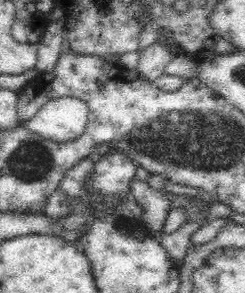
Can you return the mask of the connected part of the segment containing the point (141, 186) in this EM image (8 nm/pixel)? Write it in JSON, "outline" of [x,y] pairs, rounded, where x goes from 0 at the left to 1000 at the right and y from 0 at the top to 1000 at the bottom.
{"outline":[[[543,604],[535,618],[531,655],[555,689],[580,706],[571,758],[629,805],[653,805],[682,730],[706,710],[694,700],[686,659],[657,666],[641,648],[608,642],[596,621],[555,604]]]}

